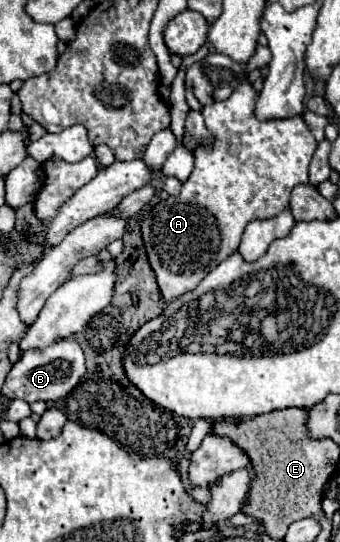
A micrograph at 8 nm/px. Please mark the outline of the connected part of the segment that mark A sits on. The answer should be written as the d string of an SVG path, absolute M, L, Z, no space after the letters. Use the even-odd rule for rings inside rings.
M242 80L228 100L210 104L202 110L206 126L210 134L214 134L216 138L214 148L212 150L198 148L194 152L194 170L190 178L182 184L182 192L176 198L170 196L166 202L162 200L160 204L156 204L142 220L142 238L146 254L152 270L156 272L158 288L164 300L168 302L194 290L196 284L210 270L214 270L222 260L234 254L240 244L242 230L250 220L280 214L282 210L288 208L290 190L298 184L308 184L308 166L312 162L318 142L314 140L314 136L310 134L308 126L300 116L284 120L268 120L268 122L256 120L252 114L256 96L258 94L254 92L254 88L246 80Z

